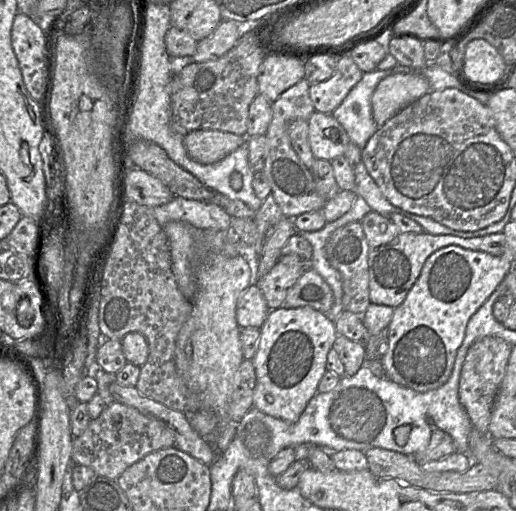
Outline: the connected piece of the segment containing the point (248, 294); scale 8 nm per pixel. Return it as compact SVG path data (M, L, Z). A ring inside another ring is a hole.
M256 283L250 284L239 296L236 305L236 320L240 328L255 327L260 329L269 314L269 307L261 289Z

